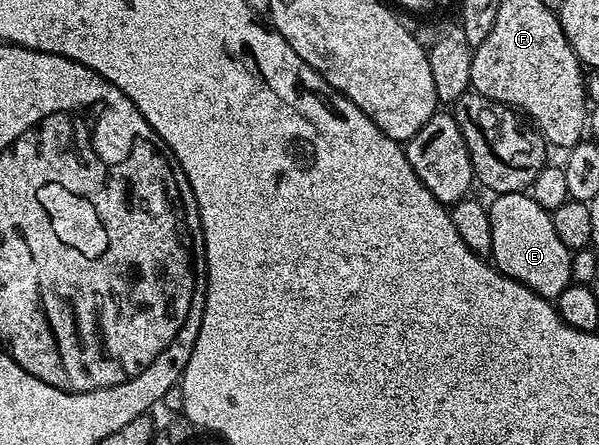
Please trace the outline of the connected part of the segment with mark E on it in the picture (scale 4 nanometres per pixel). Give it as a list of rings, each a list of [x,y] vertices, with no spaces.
[[[525,191],[497,194],[492,200],[487,210],[492,235],[490,258],[494,268],[525,284],[542,298],[556,300],[560,292],[571,285],[573,253],[557,235],[551,213]]]

